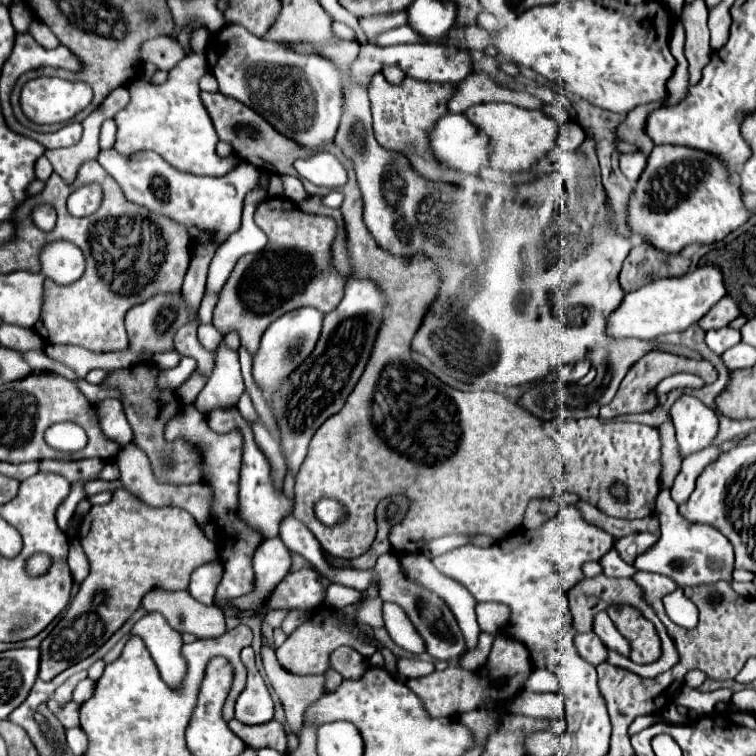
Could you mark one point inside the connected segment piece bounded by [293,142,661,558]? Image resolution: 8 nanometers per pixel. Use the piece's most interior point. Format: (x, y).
(469, 462)

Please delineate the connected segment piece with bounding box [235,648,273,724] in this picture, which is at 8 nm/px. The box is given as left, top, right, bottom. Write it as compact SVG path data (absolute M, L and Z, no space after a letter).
M243 648L241 662L249 672L249 680L247 680L247 688L237 698L235 718L243 724L265 724L273 720L273 700L261 674L255 668L253 648Z

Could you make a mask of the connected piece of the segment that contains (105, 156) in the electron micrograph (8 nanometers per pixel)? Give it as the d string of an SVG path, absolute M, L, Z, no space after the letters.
M111 148L101 150L97 160L119 182L127 200L143 204L153 212L163 212L163 216L171 216L175 222L187 226L189 234L195 240L211 234L213 238L223 242L233 232L237 232L241 226L241 208L245 194L261 186L259 170L255 170L255 166L249 162L233 168L227 176L211 178L181 172L165 162L157 152L135 152L131 156L123 156L115 148Z

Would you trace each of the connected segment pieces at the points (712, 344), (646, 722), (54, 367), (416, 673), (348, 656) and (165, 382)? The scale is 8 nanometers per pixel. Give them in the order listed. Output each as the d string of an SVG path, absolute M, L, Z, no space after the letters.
M731 326L717 328L717 330L707 330L707 346L717 354L723 354L725 350L733 348L739 342L741 342L739 330L731 328Z
M645 714L645 716L639 716L639 718L633 720L633 724L631 724L631 728L629 728L629 734L635 734L635 732L647 728L647 726L653 726L653 724L659 722L659 720L663 720L663 718L657 716L657 714Z
M27 352L27 354L23 354L23 356L25 356L27 364L29 364L33 370L51 370L51 372L55 372L55 374L67 378L67 380L73 380L73 382L79 380L77 374L75 374L69 366L65 366L65 364L49 358L45 352Z
M399 658L397 660L397 670L405 676L405 678L421 678L427 676L435 670L433 662L423 662L419 658Z
M341 646L331 654L331 666L343 674L343 678L361 678L367 670L367 660L351 646Z
M181 358L181 362L175 368L161 370L157 386L163 390L171 388L171 392L177 392L179 384L183 384L191 376L191 372L195 372L195 370L197 370L197 362L193 358Z

